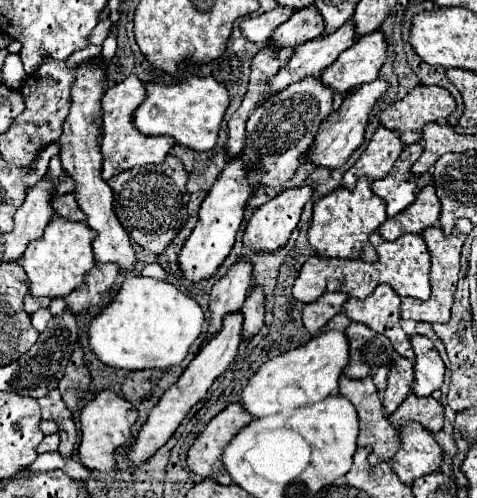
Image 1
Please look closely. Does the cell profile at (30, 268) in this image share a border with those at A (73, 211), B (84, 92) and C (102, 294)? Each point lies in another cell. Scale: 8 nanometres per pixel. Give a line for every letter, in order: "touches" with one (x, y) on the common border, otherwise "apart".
A: touches (70, 219)
B: touches (92, 240)
C: touches (82, 284)

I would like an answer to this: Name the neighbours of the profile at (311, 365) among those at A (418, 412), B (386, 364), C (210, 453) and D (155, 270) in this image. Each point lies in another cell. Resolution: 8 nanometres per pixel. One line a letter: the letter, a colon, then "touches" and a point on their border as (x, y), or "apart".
A: apart
B: touches (348, 351)
C: touches (246, 409)
D: apart

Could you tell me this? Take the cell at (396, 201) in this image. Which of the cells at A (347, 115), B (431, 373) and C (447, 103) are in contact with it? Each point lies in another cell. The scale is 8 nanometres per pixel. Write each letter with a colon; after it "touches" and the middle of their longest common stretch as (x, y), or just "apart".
A: apart
B: apart
C: touches (412, 143)

